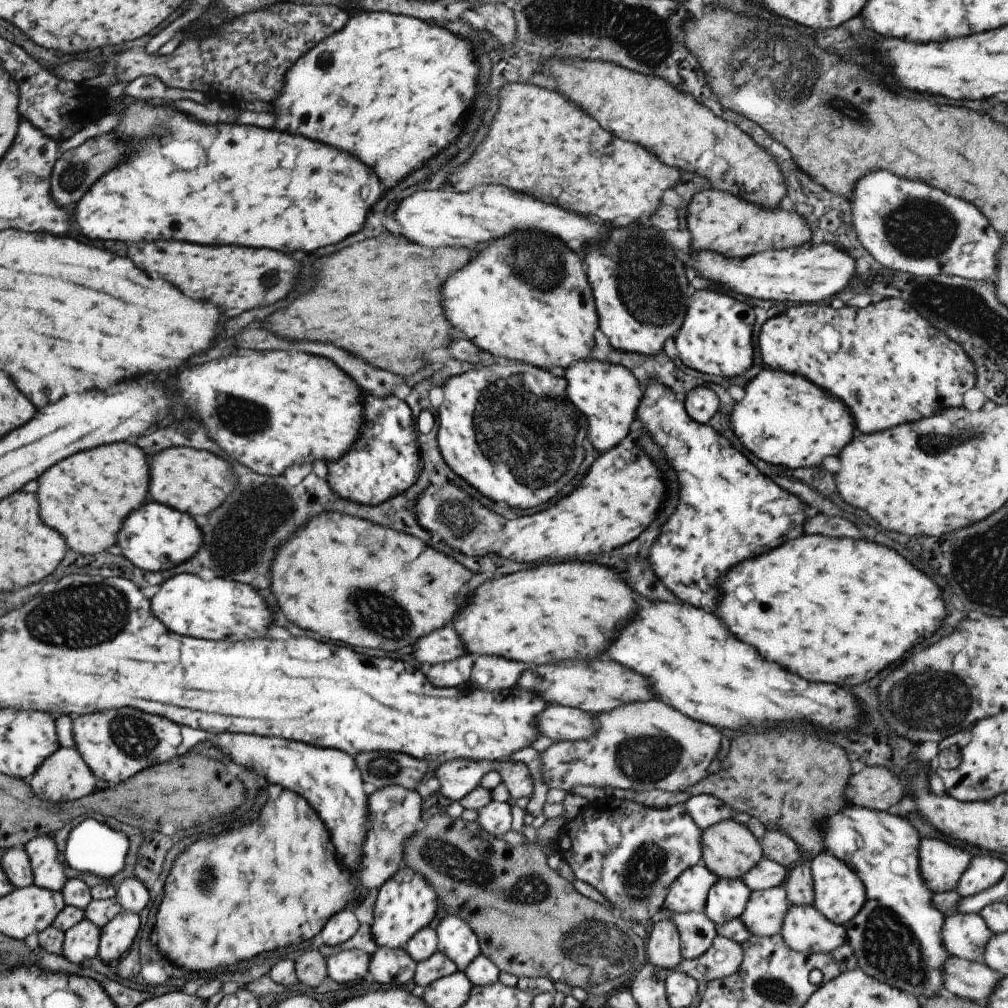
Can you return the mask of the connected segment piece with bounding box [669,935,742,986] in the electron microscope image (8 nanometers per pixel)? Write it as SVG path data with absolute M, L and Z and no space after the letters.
M716 935L709 946L709 949L705 953L702 953L698 958L694 960L680 961L675 970L669 970L669 972L681 972L687 974L690 978L693 978L699 986L714 979L721 979L734 974L739 967L742 960L742 953L740 945L728 940L727 938Z

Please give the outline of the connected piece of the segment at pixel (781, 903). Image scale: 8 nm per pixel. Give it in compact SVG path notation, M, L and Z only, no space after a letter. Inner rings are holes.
M782 885L768 890L751 891L738 918L751 935L773 937L779 933L788 906Z

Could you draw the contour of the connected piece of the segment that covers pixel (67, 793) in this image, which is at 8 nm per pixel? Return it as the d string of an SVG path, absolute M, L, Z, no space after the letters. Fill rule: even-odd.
M61 747L53 751L49 758L45 758L41 762L41 766L31 774L27 779L31 792L41 800L51 802L71 802L79 800L84 796L89 796L91 792L95 791L96 778L89 770L89 767L83 762L79 752L75 747Z

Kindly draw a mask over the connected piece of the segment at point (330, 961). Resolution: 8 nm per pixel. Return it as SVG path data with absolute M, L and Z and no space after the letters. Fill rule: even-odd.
M343 950L325 958L326 974L332 981L348 984L368 972L370 958L361 950Z

